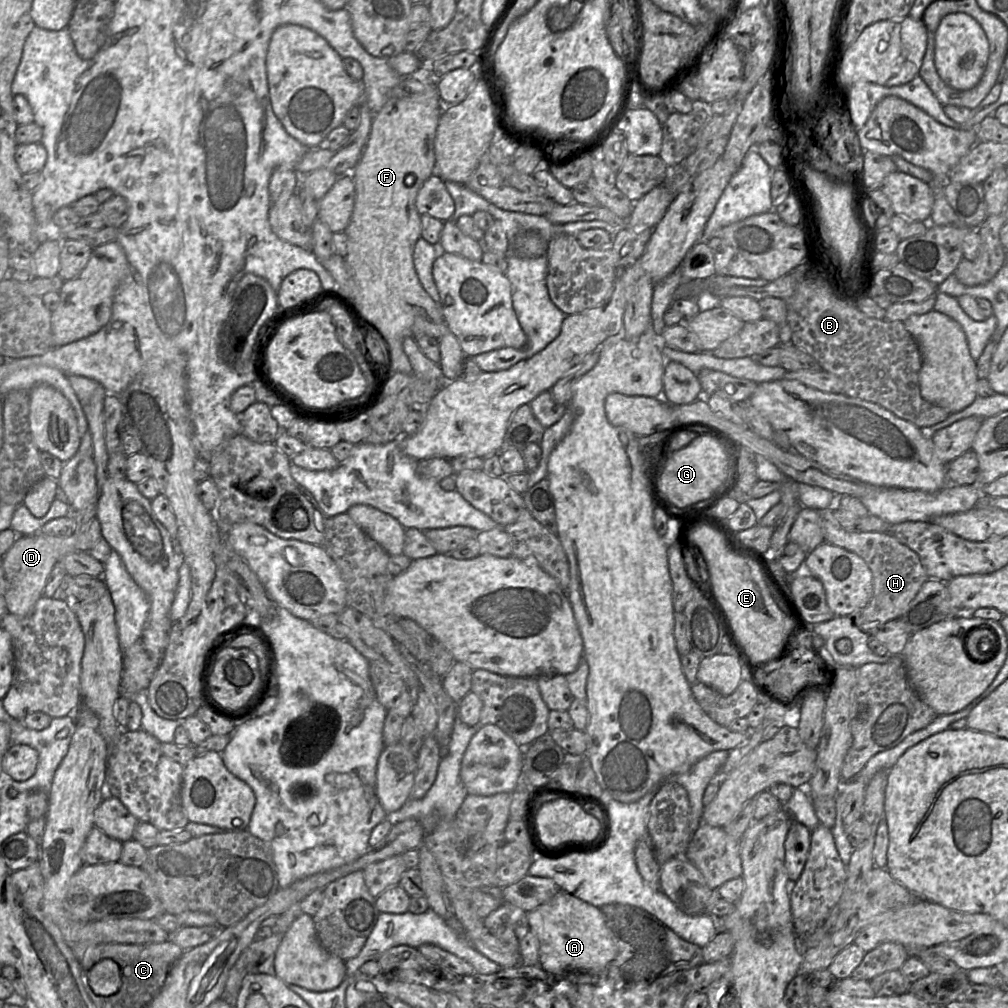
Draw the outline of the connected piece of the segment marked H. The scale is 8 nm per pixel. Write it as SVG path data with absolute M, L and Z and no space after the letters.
M824 517L824 540L857 554L872 573L873 595L870 602L854 615L849 615L854 624L869 636L873 636L885 623L899 619L929 579L919 556L889 532L850 532L841 528L830 517Z

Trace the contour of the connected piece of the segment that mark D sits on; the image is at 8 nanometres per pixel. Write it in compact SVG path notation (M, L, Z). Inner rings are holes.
M97 517L90 521L83 534L72 534L69 537L50 536L43 533L18 535L11 548L1 557L8 584L5 594L8 612L18 616L29 616L36 602L44 594L47 579L54 565L66 554L89 552L101 537L101 525Z

